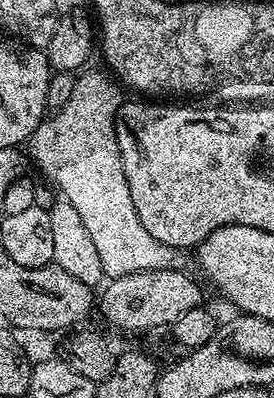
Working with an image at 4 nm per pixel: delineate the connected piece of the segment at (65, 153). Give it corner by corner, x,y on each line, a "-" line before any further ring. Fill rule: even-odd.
108,72
84,73
77,77
71,99
67,99
64,107
46,116
33,132
27,142
28,156
37,160
43,176
50,177
45,179
51,182
52,188
79,211
95,243
106,278
139,271
184,270
186,254
152,237
147,227
143,227
135,203
131,203
115,128
117,108
123,103
123,97
117,94
118,82

